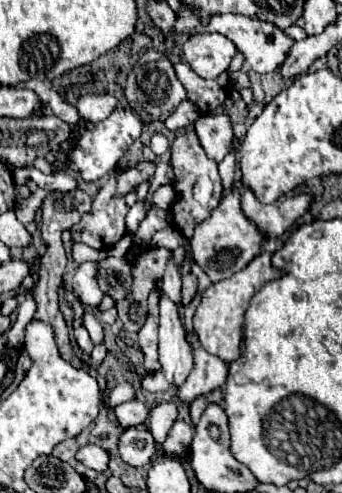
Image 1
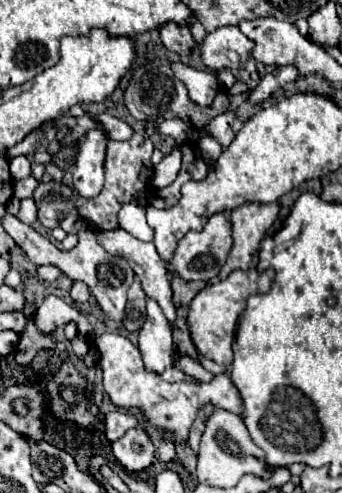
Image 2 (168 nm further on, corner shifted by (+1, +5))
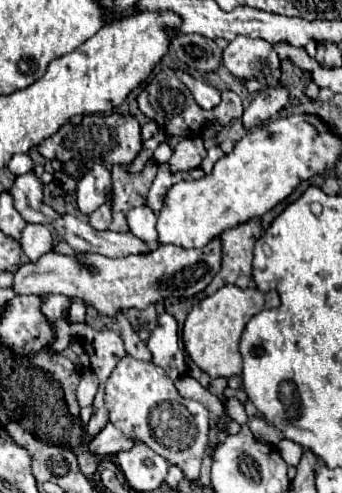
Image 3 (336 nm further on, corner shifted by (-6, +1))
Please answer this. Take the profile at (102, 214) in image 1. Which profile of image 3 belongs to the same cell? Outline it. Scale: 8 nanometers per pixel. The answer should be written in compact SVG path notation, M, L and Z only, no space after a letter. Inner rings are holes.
M153 157L147 159L147 165L139 173L129 171L129 163L125 165L113 165L113 193L111 193L111 211L113 211L113 223L111 231L129 231L125 215L131 207L145 205L147 193L151 187L151 181L157 173L157 161Z

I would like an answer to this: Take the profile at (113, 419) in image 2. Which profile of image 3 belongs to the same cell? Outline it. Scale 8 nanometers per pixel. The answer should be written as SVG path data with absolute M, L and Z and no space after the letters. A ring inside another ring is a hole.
M107 423L105 429L89 443L91 453L95 455L115 455L119 451L127 451L135 445L135 441L131 441L129 437L123 437L123 431L115 429L115 425Z

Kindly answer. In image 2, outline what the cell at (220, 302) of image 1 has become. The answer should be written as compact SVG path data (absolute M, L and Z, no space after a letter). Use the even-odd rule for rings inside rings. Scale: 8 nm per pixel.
M256 269L230 273L224 281L220 281L216 285L206 285L192 299L186 323L190 329L192 343L202 357L212 359L214 363L226 365L226 367L232 363L232 339L234 339L236 323L238 323L240 313L246 307L246 299L252 293L258 293L258 271Z

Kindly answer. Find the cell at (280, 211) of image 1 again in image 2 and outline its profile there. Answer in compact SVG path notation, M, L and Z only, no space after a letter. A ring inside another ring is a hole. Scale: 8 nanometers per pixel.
M244 203L238 209L228 213L228 221L232 225L232 249L222 271L216 275L216 281L228 277L236 269L250 269L252 255L258 249L264 233L278 219L278 203Z

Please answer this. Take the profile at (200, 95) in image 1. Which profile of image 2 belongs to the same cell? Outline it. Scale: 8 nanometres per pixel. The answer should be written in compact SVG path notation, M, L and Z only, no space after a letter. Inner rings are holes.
M172 63L172 71L186 85L188 97L196 105L200 105L200 107L212 105L216 93L220 91L220 83L218 83L214 73L196 71L196 69L192 69L188 65L182 65L182 63Z

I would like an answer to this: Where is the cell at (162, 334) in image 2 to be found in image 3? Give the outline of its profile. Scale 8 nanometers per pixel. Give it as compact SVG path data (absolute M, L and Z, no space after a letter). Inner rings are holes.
M161 313L157 319L157 327L147 339L147 347L153 353L153 363L167 371L167 375L175 380L185 374L184 352L179 350L177 321L169 313Z

